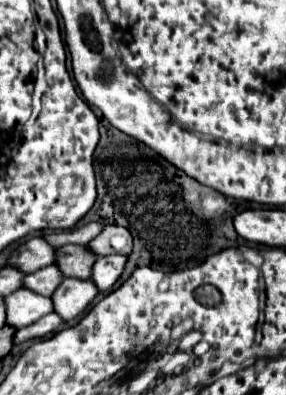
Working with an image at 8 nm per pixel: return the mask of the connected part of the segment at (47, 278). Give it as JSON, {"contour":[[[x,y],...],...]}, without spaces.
{"contour":[[[52,264],[48,268],[40,268],[34,274],[28,274],[24,278],[24,286],[42,296],[52,296],[62,280],[64,280],[64,274],[60,272],[60,268],[56,268],[56,264]]]}

